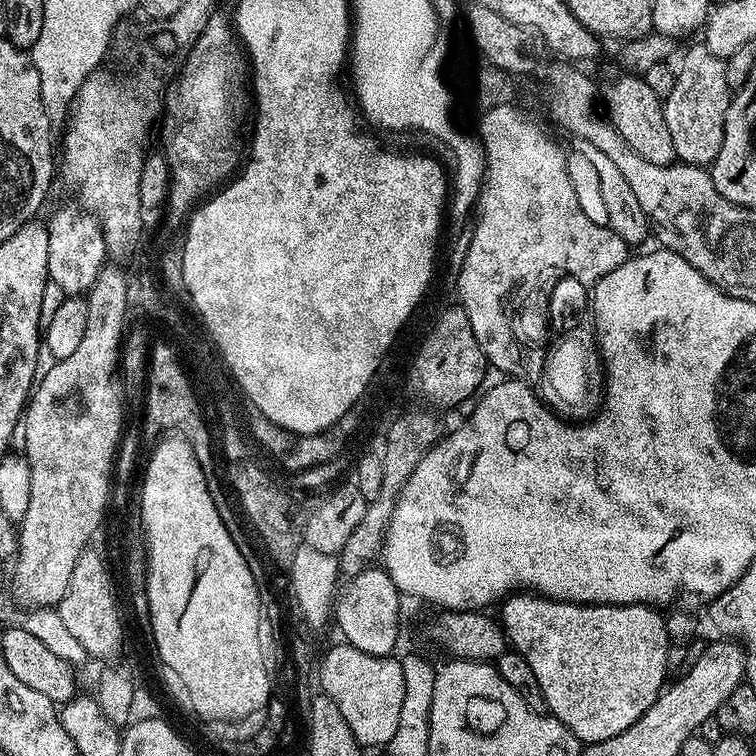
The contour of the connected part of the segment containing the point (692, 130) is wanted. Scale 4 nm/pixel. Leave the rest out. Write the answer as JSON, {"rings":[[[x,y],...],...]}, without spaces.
{"rings":[[[703,42],[696,45],[680,60],[675,69],[676,81],[670,96],[662,102],[666,126],[674,141],[676,160],[681,164],[711,165],[718,150],[722,150],[726,110],[734,95],[726,82],[726,66]]]}

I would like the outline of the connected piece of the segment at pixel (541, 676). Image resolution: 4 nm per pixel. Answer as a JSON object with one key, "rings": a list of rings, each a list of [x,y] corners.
{"rings":[[[521,590],[507,597],[499,608],[498,619],[504,635],[514,651],[530,662],[530,670],[534,670],[534,678],[542,686],[549,713],[585,745],[614,738],[614,734],[622,734],[622,730],[634,726],[666,687],[670,641],[665,613],[653,605],[571,604],[568,600],[549,600],[547,596]]]}

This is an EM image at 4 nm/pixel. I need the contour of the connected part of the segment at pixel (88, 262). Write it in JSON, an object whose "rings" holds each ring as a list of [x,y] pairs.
{"rings":[[[60,208],[52,216],[52,221],[47,221],[46,227],[48,229],[48,279],[58,285],[64,291],[65,297],[68,298],[80,298],[87,294],[94,286],[94,282],[98,278],[100,271],[106,267],[106,255],[108,253],[108,247],[105,246],[104,232],[100,228],[100,221],[91,211],[79,212],[76,208]]]}

